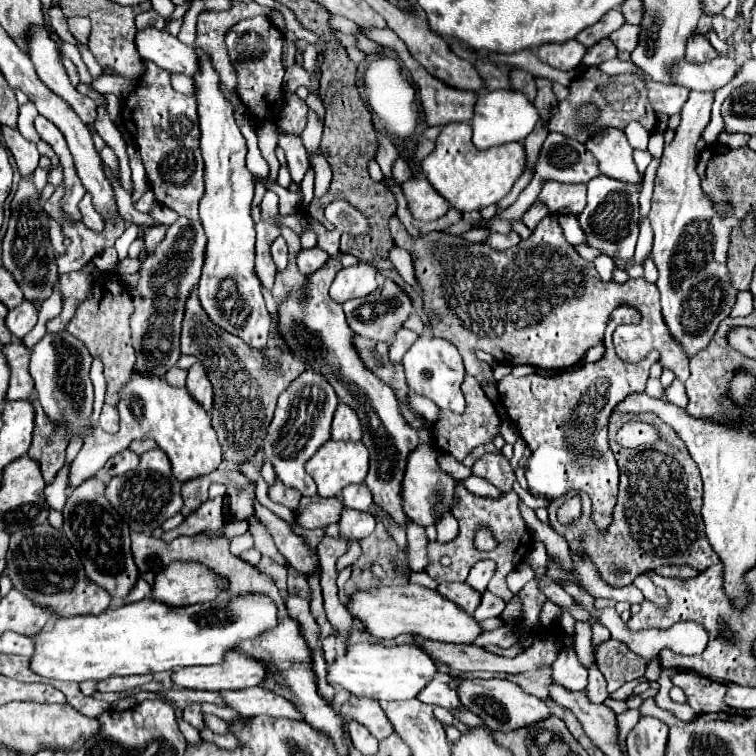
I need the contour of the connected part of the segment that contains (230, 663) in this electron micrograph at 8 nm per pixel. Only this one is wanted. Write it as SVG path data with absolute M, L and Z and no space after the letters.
M229 652L229 656L225 656L225 664L181 668L171 674L171 680L177 688L221 692L257 686L261 684L265 674L267 668L261 662L239 652Z

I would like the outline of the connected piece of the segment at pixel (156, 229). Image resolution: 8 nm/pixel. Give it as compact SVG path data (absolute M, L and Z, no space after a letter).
M165 225L152 226L144 231L145 248L153 250L163 240L167 227Z

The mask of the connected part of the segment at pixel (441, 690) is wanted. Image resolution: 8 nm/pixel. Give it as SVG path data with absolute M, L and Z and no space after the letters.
M445 674L433 676L433 680L421 690L421 696L417 700L425 704L433 704L433 706L443 706L447 710L463 710L465 706L461 704L457 692L447 686L447 678L449 676Z

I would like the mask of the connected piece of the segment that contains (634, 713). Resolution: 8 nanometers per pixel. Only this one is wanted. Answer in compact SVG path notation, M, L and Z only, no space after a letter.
M627 710L627 712L623 712L623 714L619 714L619 740L625 740L625 736L629 734L629 730L637 724L637 720L639 720L639 710Z

